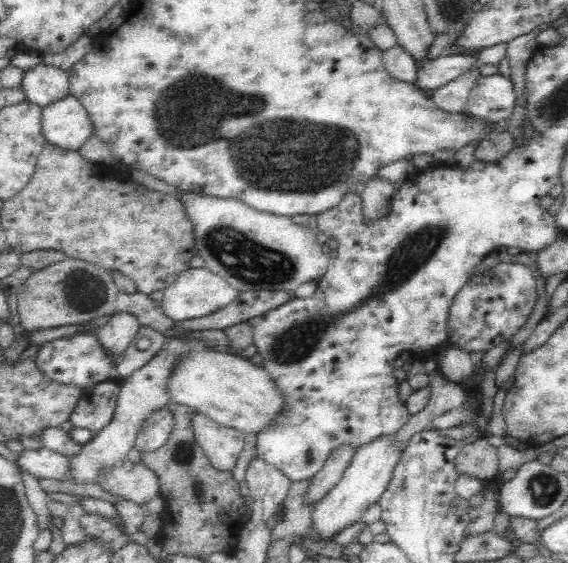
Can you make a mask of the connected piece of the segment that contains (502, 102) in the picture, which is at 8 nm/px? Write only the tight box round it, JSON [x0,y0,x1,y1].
[466,73,515,123]

